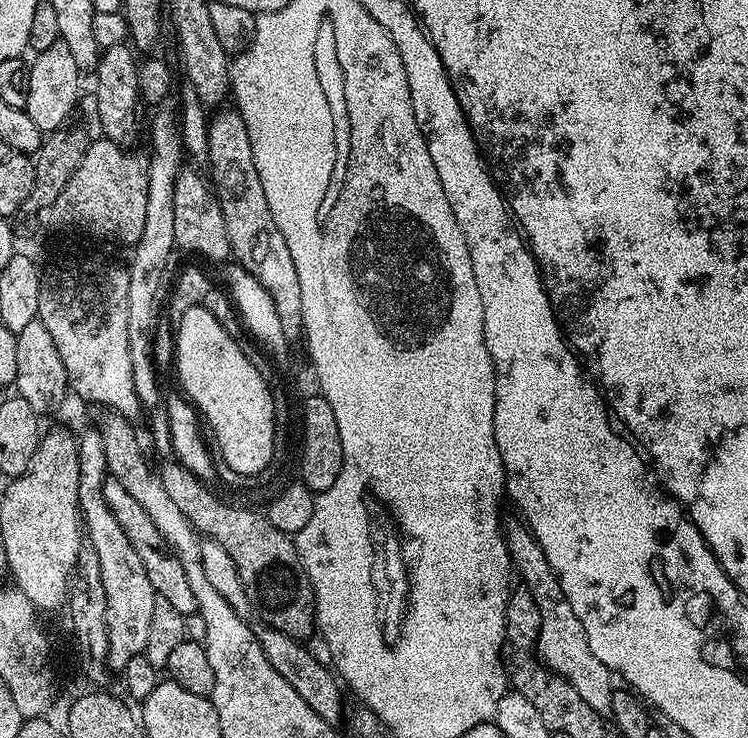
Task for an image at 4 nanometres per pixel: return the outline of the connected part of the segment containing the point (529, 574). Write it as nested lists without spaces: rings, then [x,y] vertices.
[[[515,518],[503,525],[504,541],[508,547],[508,557],[512,560],[515,575],[524,579],[523,587],[534,598],[540,615],[540,633],[536,639],[535,655],[541,665],[548,668],[553,677],[564,680],[585,700],[586,706],[605,718],[612,715],[612,693],[614,691],[614,673],[598,658],[594,658],[594,650],[590,650],[590,642],[586,642],[586,630],[582,630],[582,622],[578,622],[578,614],[574,614],[570,602],[566,602],[566,594],[562,594],[562,586],[546,558],[542,554],[542,546],[534,538],[523,519]]]

